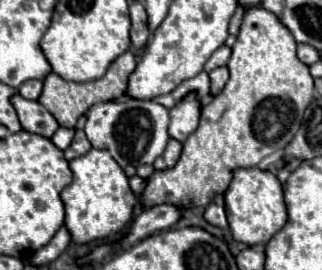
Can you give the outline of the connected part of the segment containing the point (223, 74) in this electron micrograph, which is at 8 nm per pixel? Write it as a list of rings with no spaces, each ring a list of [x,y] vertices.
[[[218,67],[218,69],[214,69],[212,73],[210,73],[210,79],[212,79],[212,93],[214,95],[218,95],[220,93],[220,89],[224,89],[224,85],[226,85],[226,81],[228,81],[228,67]]]

